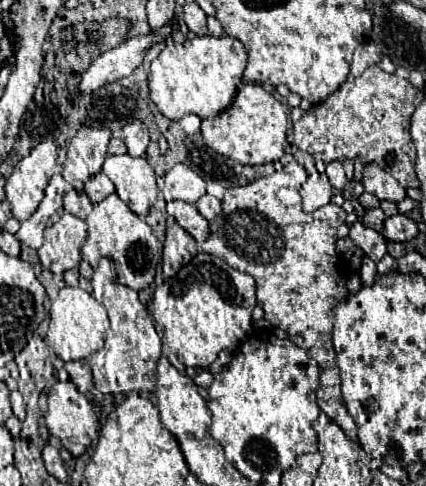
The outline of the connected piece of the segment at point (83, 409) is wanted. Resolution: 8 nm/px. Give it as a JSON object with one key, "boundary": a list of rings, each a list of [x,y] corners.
{"boundary":[[[70,380],[56,382],[48,388],[48,410],[44,414],[44,420],[46,420],[48,432],[52,436],[56,436],[72,456],[82,456],[86,452],[86,448],[92,444],[92,436],[96,436],[96,428],[98,428],[98,414],[94,412],[88,398],[84,394],[80,394]]]}

